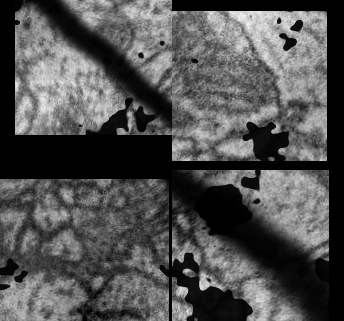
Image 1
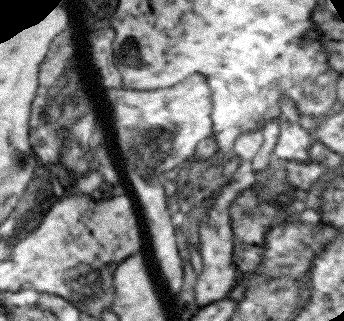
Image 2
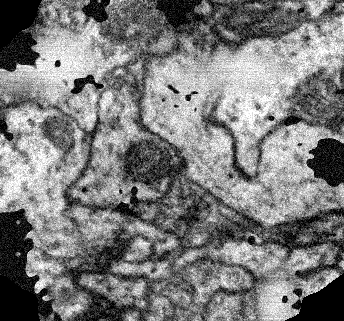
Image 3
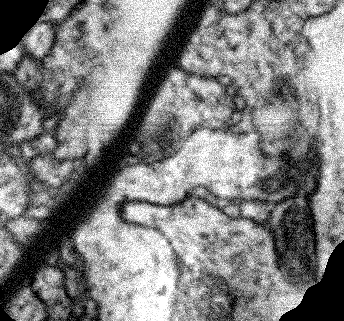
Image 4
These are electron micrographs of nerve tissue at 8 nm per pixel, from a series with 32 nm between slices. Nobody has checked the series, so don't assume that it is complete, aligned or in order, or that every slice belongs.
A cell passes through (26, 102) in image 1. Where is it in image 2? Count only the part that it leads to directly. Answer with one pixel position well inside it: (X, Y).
(340, 57)

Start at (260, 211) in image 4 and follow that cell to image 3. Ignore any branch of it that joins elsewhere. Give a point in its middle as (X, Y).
(224, 50)

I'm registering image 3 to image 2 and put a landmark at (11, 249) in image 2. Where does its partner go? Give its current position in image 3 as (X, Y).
(308, 20)

